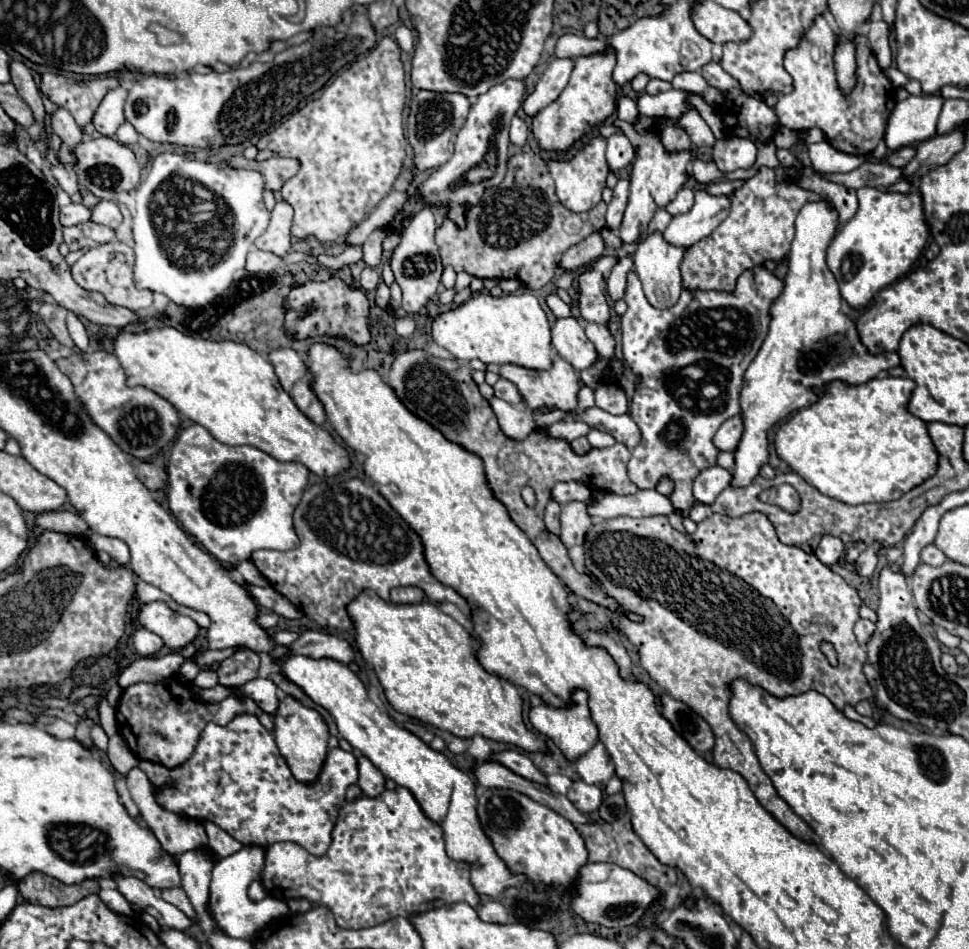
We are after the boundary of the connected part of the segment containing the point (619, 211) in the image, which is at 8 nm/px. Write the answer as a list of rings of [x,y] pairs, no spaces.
[[[619,179],[617,187],[613,189],[613,199],[611,199],[609,207],[607,207],[607,227],[611,231],[619,229],[625,207],[627,207],[627,201],[629,201],[629,181]]]

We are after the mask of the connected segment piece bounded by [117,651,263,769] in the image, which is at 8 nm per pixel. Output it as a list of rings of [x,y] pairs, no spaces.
[[[235,651],[231,657],[221,661],[221,665],[217,667],[219,683],[231,689],[231,693],[219,703],[197,701],[191,685],[181,683],[177,677],[167,679],[167,687],[155,687],[155,683],[135,683],[123,689],[123,695],[119,699],[117,729],[127,741],[129,749],[139,759],[153,763],[161,761],[161,765],[165,765],[167,769],[177,769],[195,751],[195,745],[199,743],[199,733],[207,723],[227,725],[231,717],[237,717],[239,713],[251,713],[255,717],[263,713],[259,705],[243,693],[243,685],[259,677],[257,669],[259,669],[259,655],[253,651]]]

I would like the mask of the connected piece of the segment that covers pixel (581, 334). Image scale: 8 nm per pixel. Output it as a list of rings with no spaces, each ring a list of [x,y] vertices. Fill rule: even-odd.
[[[557,319],[553,325],[553,349],[573,365],[575,371],[583,371],[595,363],[597,351],[587,339],[583,325],[575,319]]]

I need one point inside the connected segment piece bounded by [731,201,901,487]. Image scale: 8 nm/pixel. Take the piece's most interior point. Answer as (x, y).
(810, 343)

